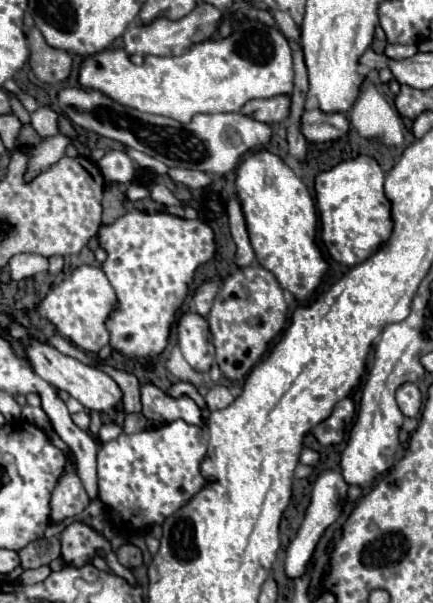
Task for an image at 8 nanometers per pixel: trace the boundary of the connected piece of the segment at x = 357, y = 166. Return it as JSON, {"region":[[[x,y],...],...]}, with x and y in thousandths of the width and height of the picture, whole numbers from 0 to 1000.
{"region":[[[829,257],[778,270],[774,277],[741,284],[727,294],[727,323],[741,367],[741,400],[760,423],[788,436],[838,436],[875,403],[889,403],[903,390],[903,340],[885,323],[885,297],[875,270],[861,260]]]}

